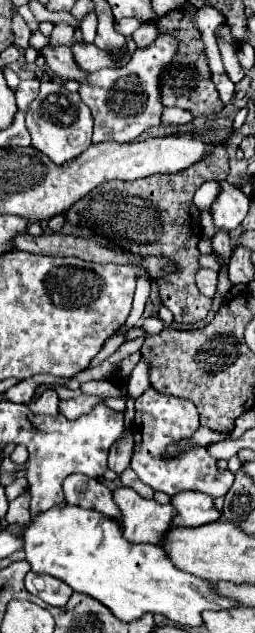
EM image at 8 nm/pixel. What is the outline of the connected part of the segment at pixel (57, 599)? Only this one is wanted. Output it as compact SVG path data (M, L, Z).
M42 576L44 578L44 588L36 592L36 596L40 596L46 604L50 606L66 606L72 588L68 588L68 584L64 584L62 580L54 580L52 576Z

